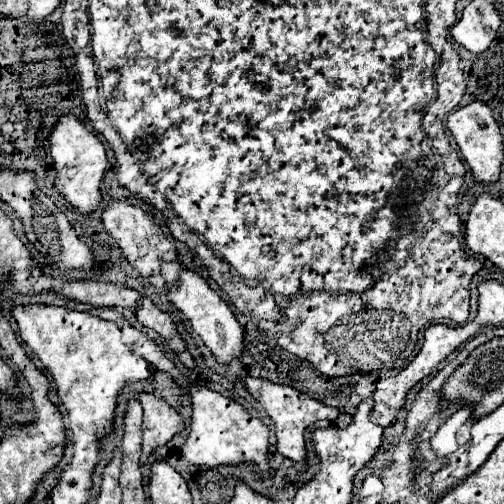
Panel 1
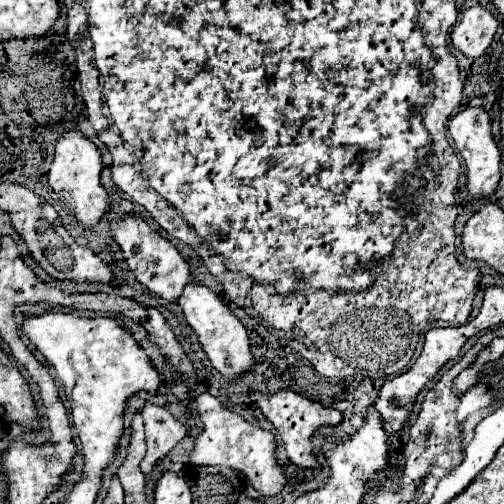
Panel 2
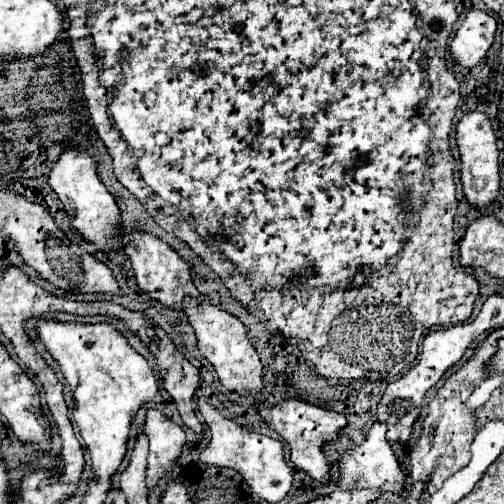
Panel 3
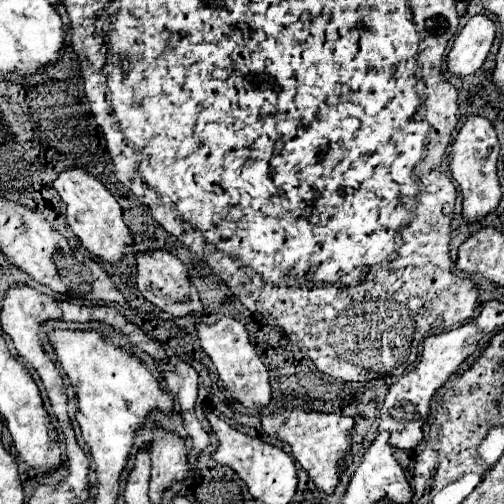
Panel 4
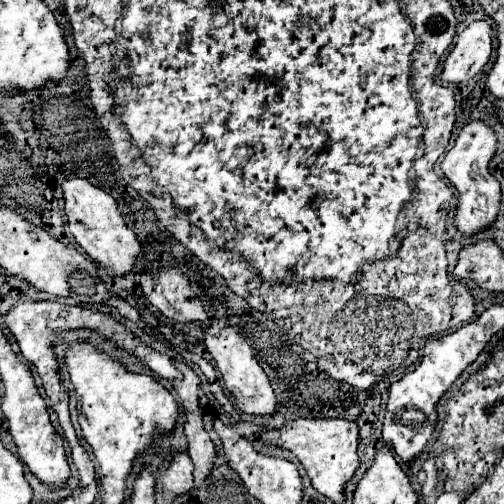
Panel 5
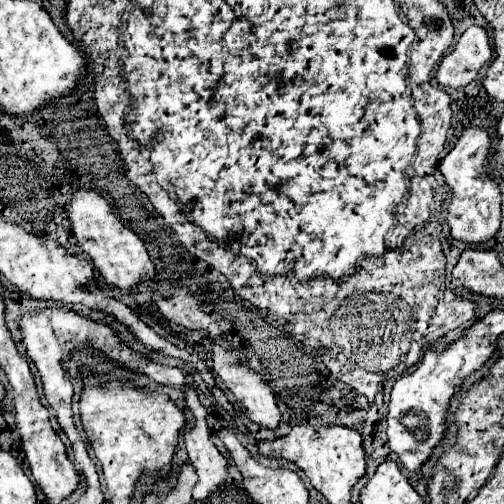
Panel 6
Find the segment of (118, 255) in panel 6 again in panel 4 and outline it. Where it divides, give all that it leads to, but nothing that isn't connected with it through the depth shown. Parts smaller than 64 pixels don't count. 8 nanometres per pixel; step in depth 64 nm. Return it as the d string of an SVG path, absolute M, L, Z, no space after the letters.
M68 166L64 168L58 178L52 182L58 190L60 198L66 204L66 220L74 234L80 238L82 246L90 250L94 256L100 256L108 262L116 262L124 256L126 246L132 244L130 230L122 222L122 208L116 198L106 190L106 186L96 180L86 166Z

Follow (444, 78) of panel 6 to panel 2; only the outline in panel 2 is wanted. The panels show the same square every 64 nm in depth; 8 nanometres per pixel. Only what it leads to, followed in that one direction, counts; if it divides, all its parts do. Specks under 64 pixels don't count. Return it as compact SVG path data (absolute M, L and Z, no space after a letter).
M476 4L462 14L462 20L452 30L452 44L460 48L468 58L478 58L492 44L494 34L498 30L496 16Z

